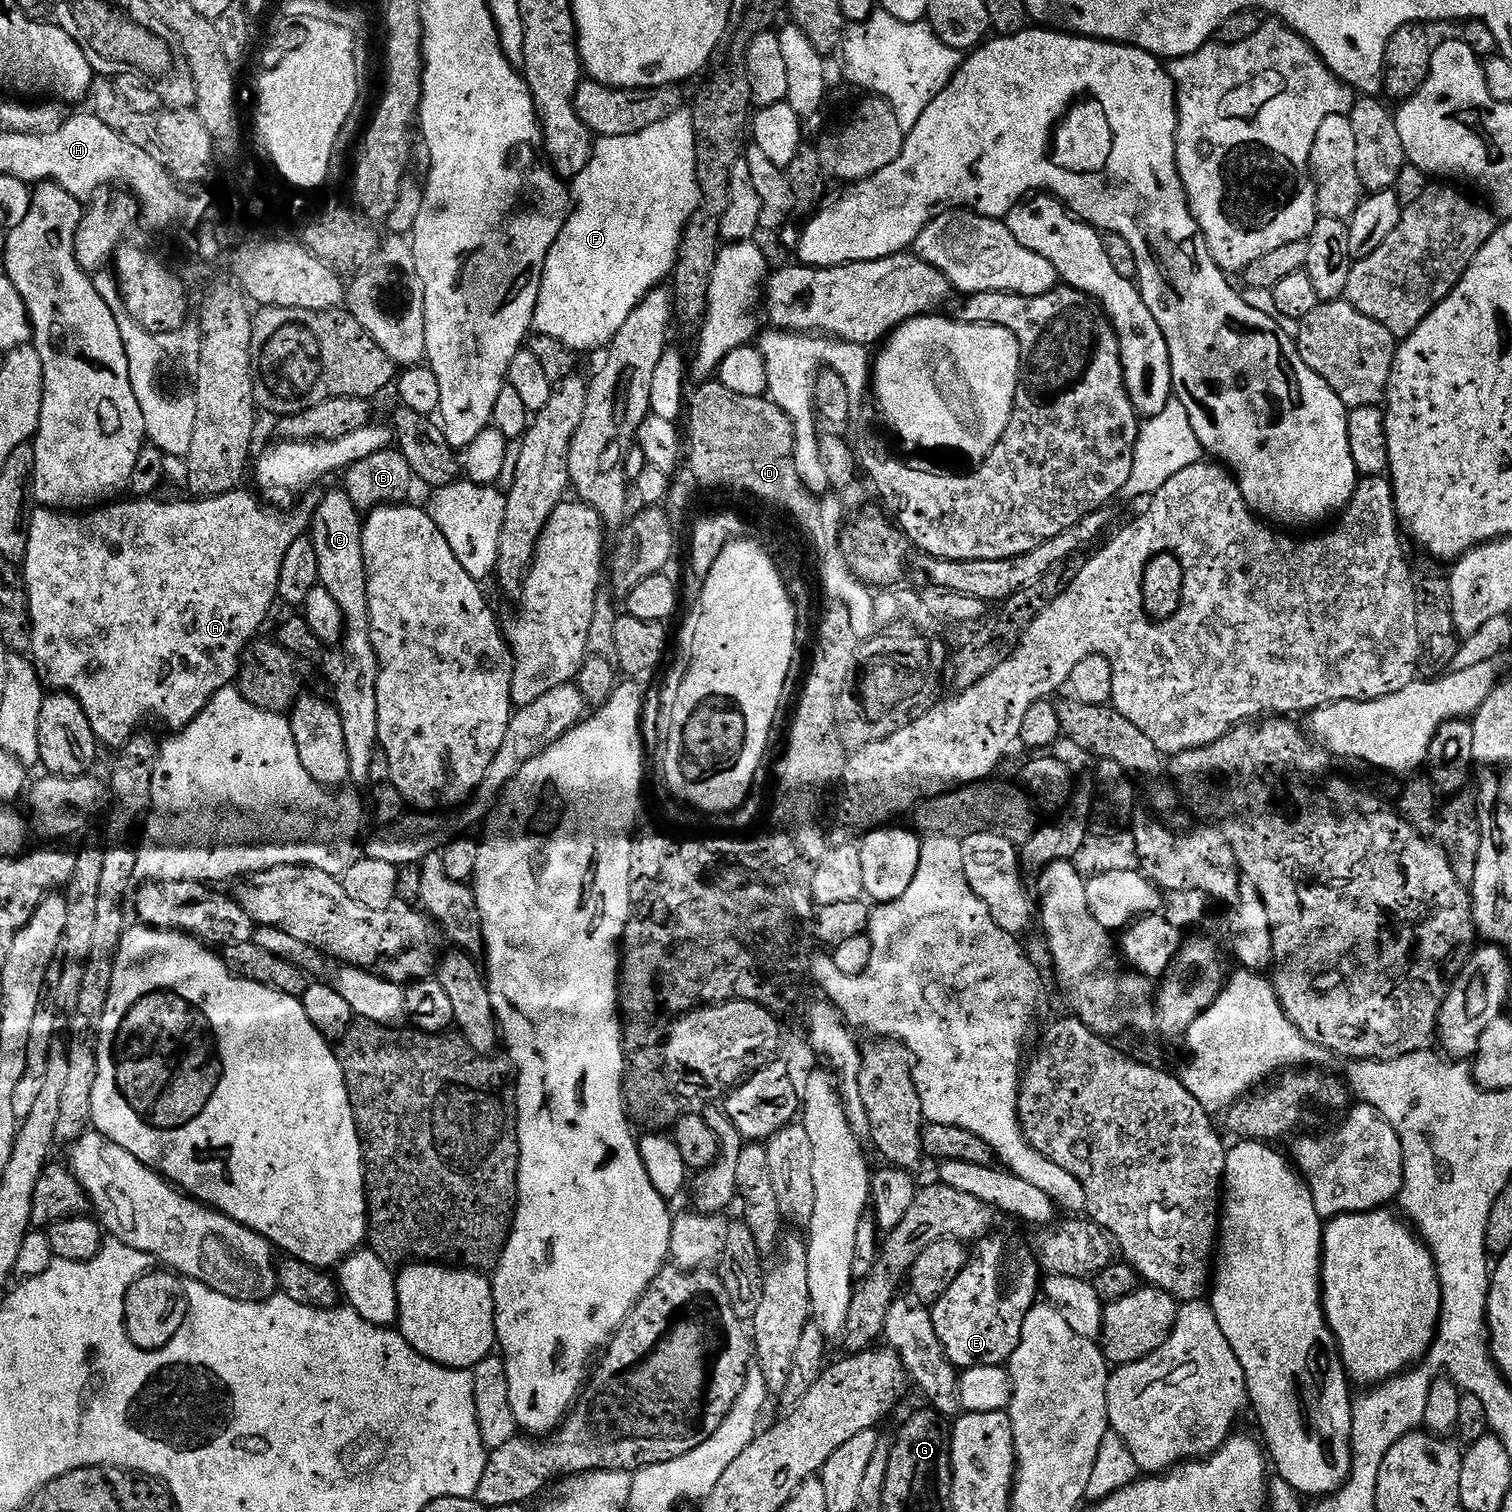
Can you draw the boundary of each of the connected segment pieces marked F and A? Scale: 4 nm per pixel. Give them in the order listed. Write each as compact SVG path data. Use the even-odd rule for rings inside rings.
M681 110L670 114L670 118L662 122L654 122L654 126L646 126L646 130L638 134L626 134L622 138L599 137L595 141L592 157L586 170L582 170L582 174L578 174L576 179L571 181L570 195L574 201L574 207L571 209L568 221L562 226L554 246L550 246L550 254L546 254L546 262L540 275L538 302L534 310L532 326L539 335L558 338L558 342L562 342L573 352L583 354L591 348L607 349L612 343L614 334L618 334L618 330L622 330L622 325L626 323L626 318L630 318L634 306L638 306L638 302L642 302L646 294L650 294L653 288L663 285L664 279L667 281L673 275L684 228L700 204L699 182L696 177L696 131L691 111Z
M244 491L176 500L173 504L163 504L160 498L127 498L121 504L108 502L83 514L69 514L64 510L43 506L33 511L28 522L28 549L22 565L22 579L28 589L28 613L32 615L30 656L42 669L43 675L52 679L53 689L75 696L84 707L90 718L90 726L101 745L122 746L143 725L140 723L144 716L165 720L172 730L185 728L198 714L202 714L218 690L229 687L237 679L244 652L257 639L259 632L256 631L267 622L272 603L277 603L282 558L286 558L286 550L290 550L290 542L305 535L310 524L307 511L292 512L288 517L279 516L266 505L260 504L258 497Z

